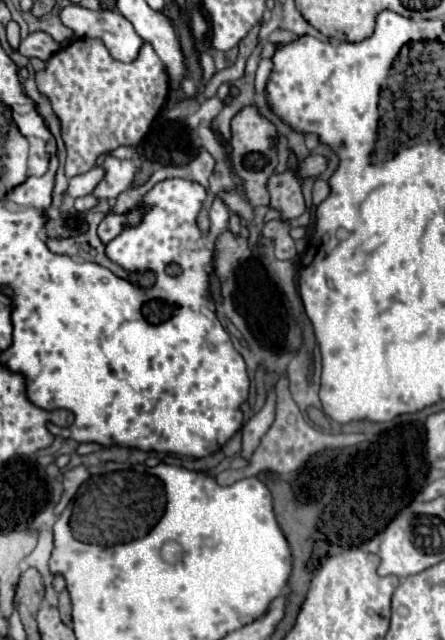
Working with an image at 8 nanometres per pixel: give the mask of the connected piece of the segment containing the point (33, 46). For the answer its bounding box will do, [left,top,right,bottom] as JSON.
[18,31,60,59]

